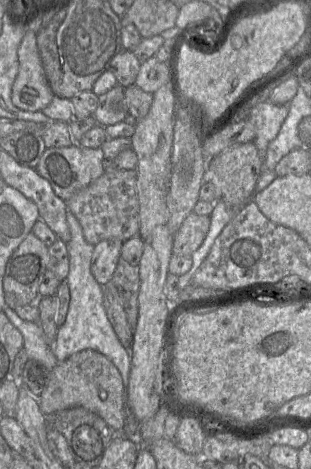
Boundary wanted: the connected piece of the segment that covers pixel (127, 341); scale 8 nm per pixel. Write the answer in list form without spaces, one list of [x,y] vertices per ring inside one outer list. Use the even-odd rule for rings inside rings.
[[[111,280],[103,288],[104,307],[107,317],[121,344],[126,349],[130,349],[133,341],[132,328],[129,325],[126,312],[121,305],[121,296]]]

